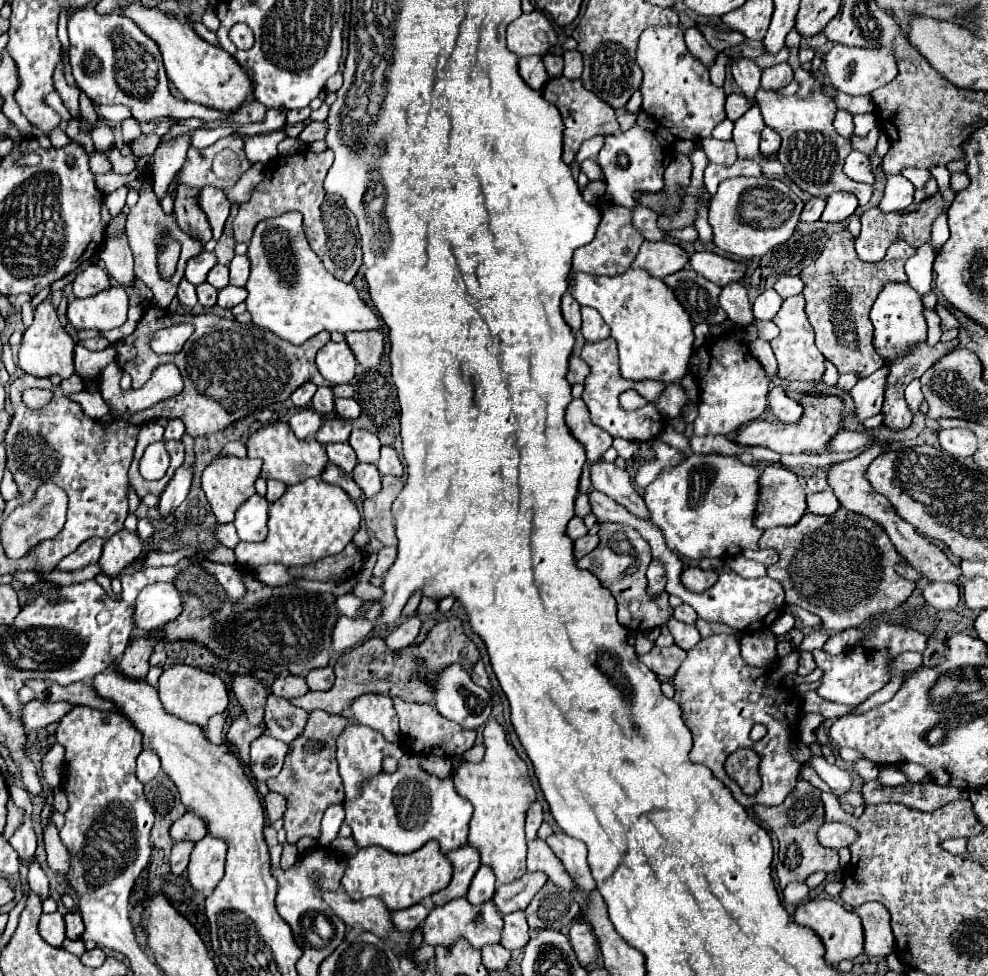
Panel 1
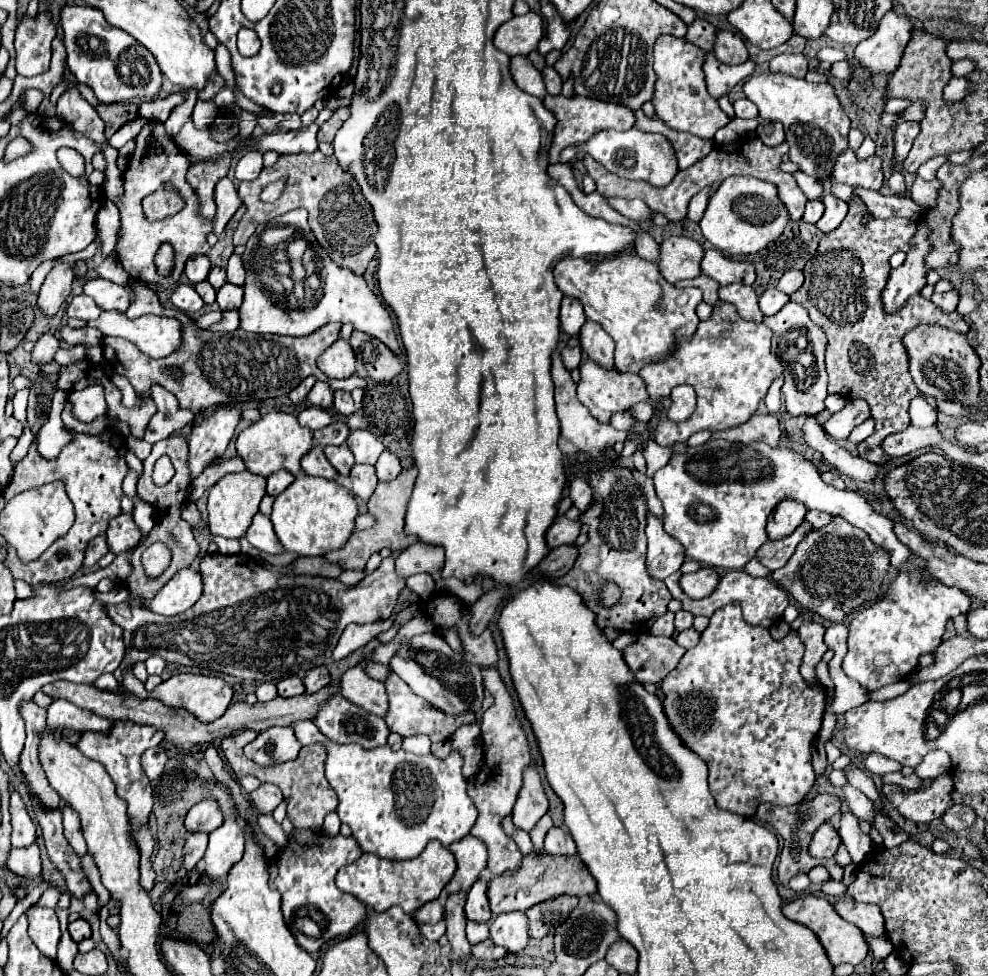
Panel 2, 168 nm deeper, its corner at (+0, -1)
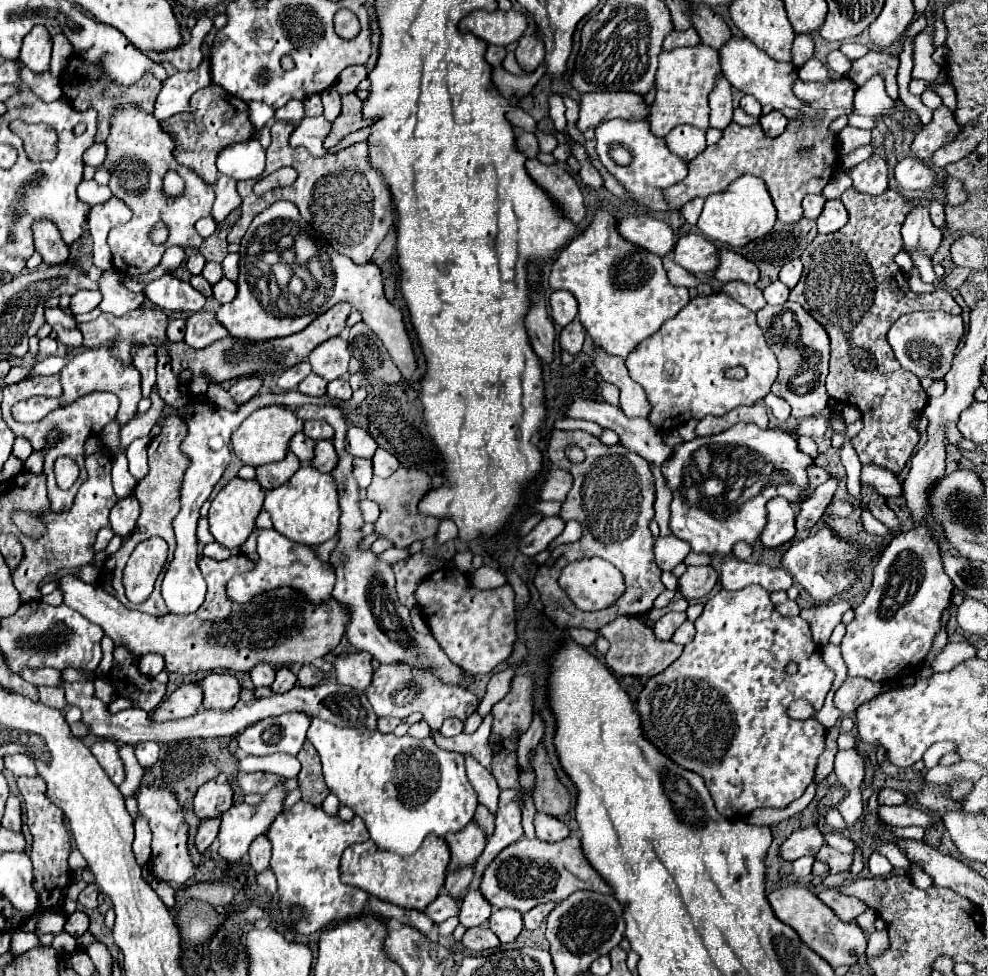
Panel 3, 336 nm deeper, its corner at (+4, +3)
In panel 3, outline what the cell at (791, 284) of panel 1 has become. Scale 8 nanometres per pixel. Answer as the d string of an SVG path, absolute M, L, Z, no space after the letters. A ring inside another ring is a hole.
M795 258L795 260L787 262L787 264L781 268L781 272L779 272L779 280L781 280L783 284L787 284L789 288L793 288L793 286L799 282L801 272L803 272L803 264L801 264L799 258Z

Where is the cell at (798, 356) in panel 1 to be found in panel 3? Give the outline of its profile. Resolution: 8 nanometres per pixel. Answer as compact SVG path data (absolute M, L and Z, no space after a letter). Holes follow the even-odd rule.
M785 302L781 306L765 306L763 310L757 312L757 324L763 330L769 348L777 354L777 360L779 360L779 374L777 374L777 380L775 380L771 392L791 404L791 416L797 420L817 416L819 412L823 412L827 408L827 400L829 400L829 396L825 392L825 378L827 378L829 356L831 356L827 332L797 302ZM783 314L789 314L793 318L793 322L797 324L797 336L793 340L781 340L775 344L773 342L775 334L779 338L783 338L783 334L785 334L785 338L787 338L787 330L791 330L791 324L783 326L779 322L775 328L773 318L779 318Z

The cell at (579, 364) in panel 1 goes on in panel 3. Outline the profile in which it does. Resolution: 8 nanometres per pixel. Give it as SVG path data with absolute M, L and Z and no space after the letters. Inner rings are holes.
M575 318L571 324L567 324L567 326L561 330L561 336L559 336L561 348L567 350L569 354L581 352L583 340L585 340L585 328L583 328L583 324L581 324L577 318Z

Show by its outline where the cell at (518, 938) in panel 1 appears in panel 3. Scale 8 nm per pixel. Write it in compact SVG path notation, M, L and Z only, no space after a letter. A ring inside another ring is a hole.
M511 908L493 910L489 918L489 926L497 934L501 944L509 944L509 942L515 942L515 938L523 930L523 918L519 910L511 910Z

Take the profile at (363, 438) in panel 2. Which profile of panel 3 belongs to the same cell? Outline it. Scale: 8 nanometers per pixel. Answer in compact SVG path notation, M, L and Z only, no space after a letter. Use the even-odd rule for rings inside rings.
M355 426L349 428L345 444L347 444L347 450L359 458L373 458L375 450L377 450L377 444L369 436L369 432L363 428L355 428Z

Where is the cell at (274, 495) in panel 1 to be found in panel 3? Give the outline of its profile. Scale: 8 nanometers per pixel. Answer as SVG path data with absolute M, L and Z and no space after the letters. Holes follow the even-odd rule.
M287 452L283 460L259 466L257 468L257 482L261 484L263 490L271 490L271 488L277 488L283 482L287 482L299 468L301 468L299 458L293 452Z

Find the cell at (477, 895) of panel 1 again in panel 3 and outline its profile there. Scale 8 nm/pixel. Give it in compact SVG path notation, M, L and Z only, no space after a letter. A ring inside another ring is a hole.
M469 890L467 896L463 898L463 904L461 904L459 922L465 928L475 928L475 926L485 924L489 920L489 916L491 916L489 902L485 902L485 898L481 898L479 890Z

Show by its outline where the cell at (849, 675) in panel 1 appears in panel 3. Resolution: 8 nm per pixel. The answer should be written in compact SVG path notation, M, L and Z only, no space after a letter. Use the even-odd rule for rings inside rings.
M919 526L907 534L897 534L891 538L889 546L883 550L877 566L873 568L873 586L865 600L857 606L855 618L847 624L847 634L841 642L843 658L849 668L849 676L861 676L875 682L889 682L897 674L899 678L911 674L925 662L925 656L931 652L933 640L941 630L941 616L951 602L953 582L943 570L939 542L929 526Z

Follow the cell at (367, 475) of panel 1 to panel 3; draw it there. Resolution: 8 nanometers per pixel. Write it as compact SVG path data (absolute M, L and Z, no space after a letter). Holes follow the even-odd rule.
M355 458L353 460L353 474L359 482L359 488L365 490L369 484L371 484L371 478L373 478L373 466L371 466L371 460L365 460L365 458Z

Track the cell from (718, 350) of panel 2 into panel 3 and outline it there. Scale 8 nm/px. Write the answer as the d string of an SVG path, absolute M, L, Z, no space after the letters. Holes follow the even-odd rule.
M711 294L711 298L707 296L693 298L685 306L685 310L681 310L675 318L667 320L661 326L661 330L657 330L653 336L637 344L637 348L629 352L629 356L625 358L625 366L631 378L637 384L641 384L643 390L647 392L647 398L653 406L649 420L657 430L671 430L691 418L701 420L707 414L723 416L737 406L751 406L769 394L771 384L777 378L777 358L767 346L765 336L761 334L761 328L755 322L755 312L741 306L729 294ZM733 366L745 366L747 376L743 380L727 380L723 372L725 368Z

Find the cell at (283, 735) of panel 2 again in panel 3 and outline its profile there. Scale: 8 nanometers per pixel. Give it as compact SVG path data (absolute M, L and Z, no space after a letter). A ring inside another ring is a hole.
M285 712L259 720L237 734L237 748L241 754L267 756L275 752L297 754L305 742L311 716L305 712Z

